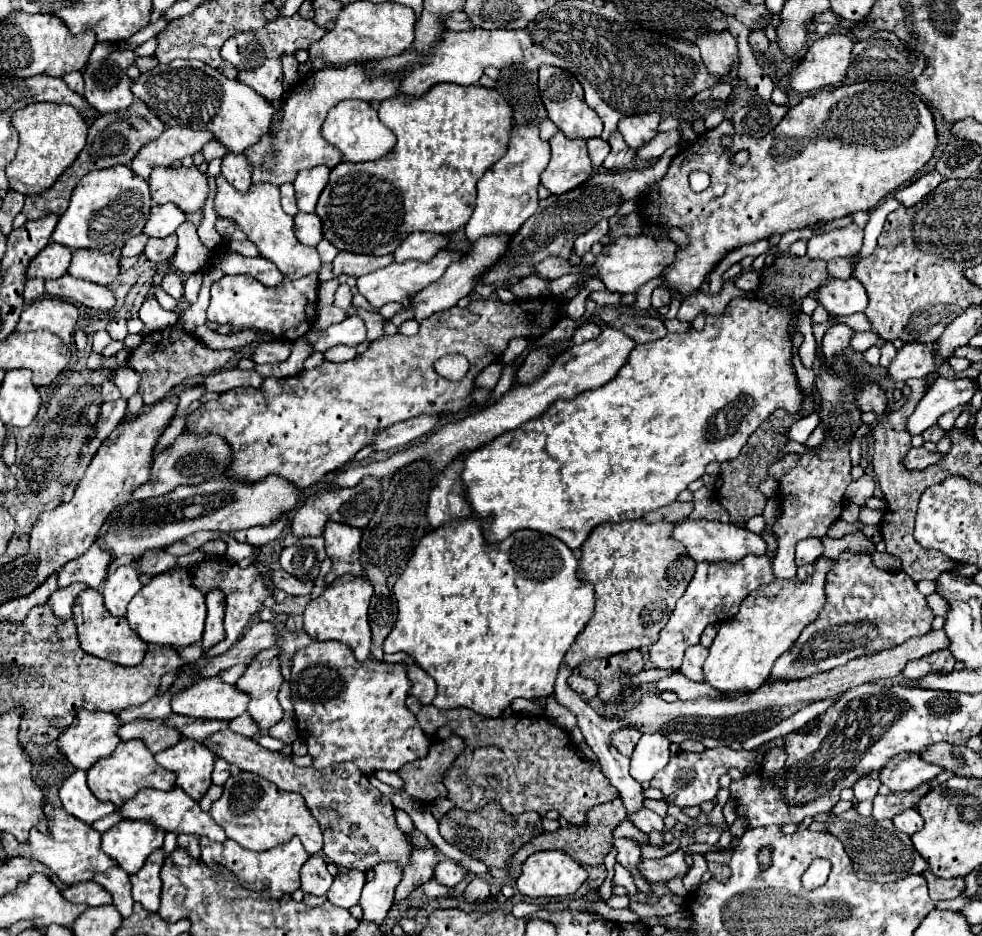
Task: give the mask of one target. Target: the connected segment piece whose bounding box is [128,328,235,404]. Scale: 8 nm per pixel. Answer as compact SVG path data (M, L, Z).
M164 328L164 330L156 330L152 334L146 334L142 344L130 352L130 358L128 358L128 368L136 370L142 380L140 380L140 390L142 390L142 396L144 396L144 404L156 404L158 400L162 400L174 386L182 386L186 382L192 382L190 378L202 378L214 370L222 370L221 367L232 362L232 358L235 357L234 350L213 350L212 348L206 348L204 344L196 342L196 338L192 338L190 334L182 332L182 330L176 330L176 328Z

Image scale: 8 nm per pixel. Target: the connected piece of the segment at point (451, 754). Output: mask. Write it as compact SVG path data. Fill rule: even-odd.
M450 736L444 742L434 742L426 758L404 764L398 774L406 784L406 792L420 802L432 802L446 796L448 790L442 784L448 766L464 752L464 740L460 736Z

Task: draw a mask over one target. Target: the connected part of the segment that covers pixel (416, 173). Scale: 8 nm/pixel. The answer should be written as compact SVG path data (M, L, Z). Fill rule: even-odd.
M436 84L424 96L410 98L406 94L398 94L384 100L378 114L380 120L394 132L398 142L378 160L360 164L342 162L332 168L328 186L320 194L316 206L316 214L324 224L324 238L330 240L338 250L384 256L392 254L400 242L416 230L452 234L466 226L474 210L478 180L506 154L506 146L510 142L514 122L512 108L504 96L478 84L466 88L458 84Z

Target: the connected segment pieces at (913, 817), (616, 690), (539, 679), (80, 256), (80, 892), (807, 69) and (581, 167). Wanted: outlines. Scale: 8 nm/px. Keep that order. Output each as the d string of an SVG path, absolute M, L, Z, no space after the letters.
M910 808L910 810L904 810L902 814L898 814L896 818L892 818L894 826L900 830L900 832L906 832L908 836L912 836L916 830L920 830L920 826L924 824L922 818L920 818L920 812L916 808Z
M640 650L614 654L610 658L592 658L580 664L580 674L592 678L598 684L598 698L608 704L620 702L620 674L640 672L644 668Z
M480 516L456 518L418 540L414 552L394 584L398 620L384 642L384 652L408 652L438 686L436 708L472 708L498 718L514 698L550 696L564 654L594 612L594 586L580 578L578 560L558 538L516 530L510 538L488 544Z
M76 250L72 252L72 262L68 274L74 278L90 280L108 286L120 272L120 262L114 254L104 254L98 250Z
M94 880L90 882L78 882L74 886L68 886L62 896L68 900L68 902L74 902L74 904L88 904L88 906L104 906L104 904L112 904L112 896L100 886L96 884Z
M826 34L806 52L802 64L790 72L790 86L798 92L840 86L852 64L854 38L848 34Z
M556 132L550 140L550 164L542 172L542 184L552 194L564 194L592 174L592 162L588 158L586 140L566 138L564 132Z

